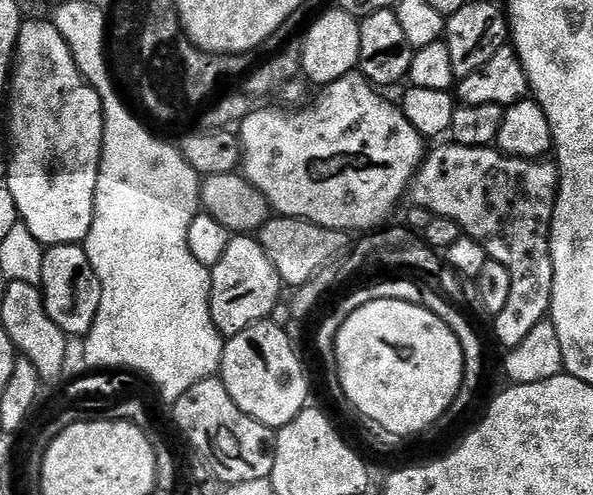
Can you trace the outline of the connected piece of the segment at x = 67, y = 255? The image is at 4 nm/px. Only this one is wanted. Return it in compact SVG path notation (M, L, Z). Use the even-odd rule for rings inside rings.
M84 245L51 246L43 256L41 285L39 287L47 316L66 336L84 336L88 334L91 324L101 303L101 291L95 285L93 269L87 260Z

